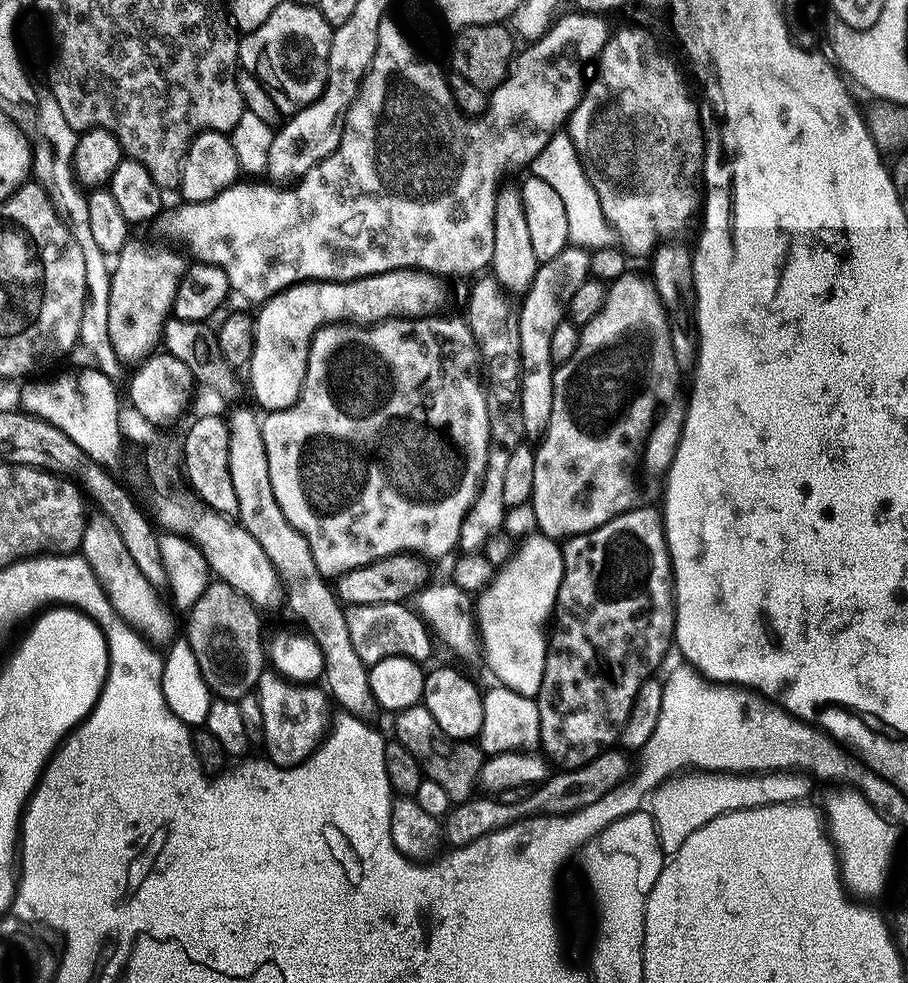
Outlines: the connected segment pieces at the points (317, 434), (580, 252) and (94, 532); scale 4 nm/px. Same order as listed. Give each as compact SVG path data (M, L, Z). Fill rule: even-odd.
M440 314L400 316L361 325L351 322L324 325L314 334L312 344L308 347L308 365L300 387L300 396L286 410L268 412L261 419L260 429L269 467L270 490L274 490L274 498L282 508L286 521L309 543L314 562L325 578L339 578L345 572L375 564L388 556L415 554L431 562L430 560L440 560L452 551L457 551L462 518L466 518L480 489L480 483L484 480L488 447L492 444L490 418L485 385L481 381L479 384L472 377L478 372L482 361L467 319L463 315L438 315Z
M569 246L554 258L543 261L534 274L533 282L523 293L518 304L518 342L520 343L520 405L525 437L539 438L550 420L550 406L554 406L552 374L554 365L550 358L550 337L566 318L566 309L574 290L590 278L590 252L587 248Z
M102 510L89 515L84 521L84 533L79 546L84 561L94 570L98 582L104 587L104 593L111 601L116 612L120 613L137 632L143 634L153 645L167 645L173 639L172 624L168 614L160 605L157 589L142 578L142 572L130 558L130 550L122 543L122 534L118 534L118 526L110 522L110 518Z

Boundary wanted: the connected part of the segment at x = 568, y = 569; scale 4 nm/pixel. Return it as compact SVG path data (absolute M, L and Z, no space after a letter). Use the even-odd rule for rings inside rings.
M637 506L628 512L618 514L610 522L606 522L600 528L589 532L583 532L577 536L569 536L563 541L564 549L564 573L562 574L562 586L558 588L554 623L550 628L548 637L548 653L546 654L546 670L542 674L542 686L534 697L538 706L538 718L542 718L542 730L540 731L540 748L543 755L555 762L561 769L580 768L590 763L598 754L609 751L621 739L621 732L626 726L627 719L631 716L631 708L634 706L635 695L645 679L651 677L664 660L668 648L674 644L674 629L676 626L676 609L672 598L672 560L668 556L668 543L664 538L664 523L659 511L652 508Z

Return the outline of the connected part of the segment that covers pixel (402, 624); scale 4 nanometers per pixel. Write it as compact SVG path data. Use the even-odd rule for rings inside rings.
M407 603L371 604L370 606L347 605L344 608L347 629L350 630L351 645L358 657L367 666L384 658L402 655L419 662L427 662L432 656L434 637L427 624L416 615Z

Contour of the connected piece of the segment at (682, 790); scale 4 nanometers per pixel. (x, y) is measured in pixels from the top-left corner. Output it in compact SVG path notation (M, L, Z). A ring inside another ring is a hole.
M696 770L691 774L677 774L661 784L650 797L650 811L652 820L656 823L660 849L664 852L665 857L671 858L682 846L682 842L686 842L686 838L690 838L690 834L694 834L694 830L706 826L706 822L710 822L727 812L770 806L771 804L794 804L803 801L807 797L804 796L808 792L807 782L809 783L803 775L789 771L774 771L765 774L725 774Z

